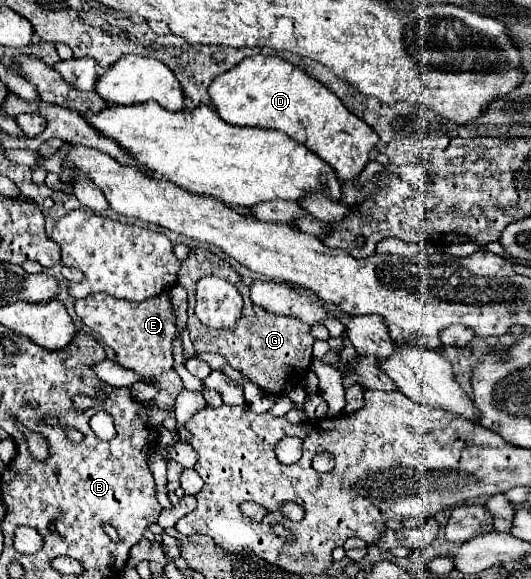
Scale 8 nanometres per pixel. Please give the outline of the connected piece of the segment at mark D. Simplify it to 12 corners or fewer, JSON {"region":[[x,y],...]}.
{"region":[[278,56],[208,86],[224,122],[288,134],[340,182],[378,142],[326,86]]}

